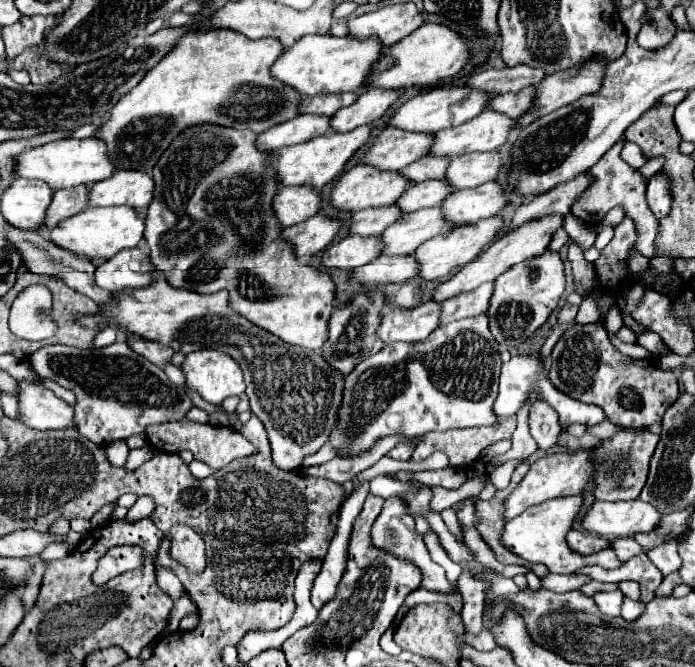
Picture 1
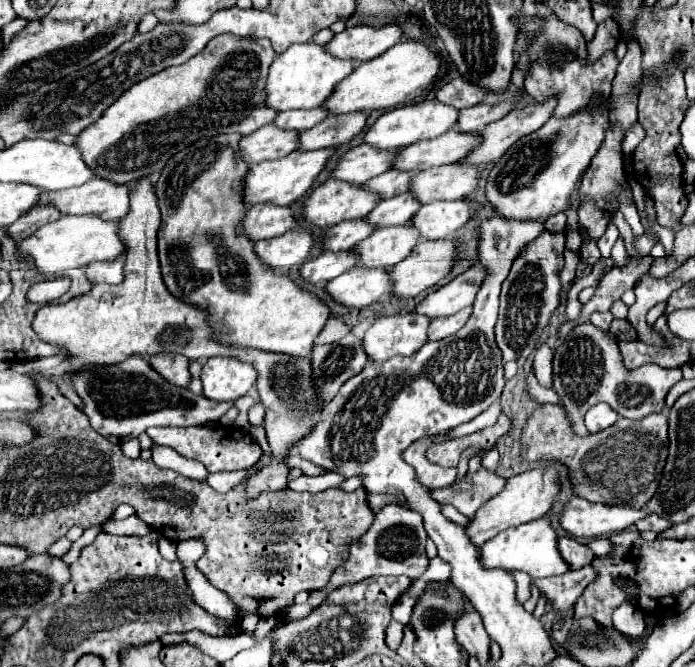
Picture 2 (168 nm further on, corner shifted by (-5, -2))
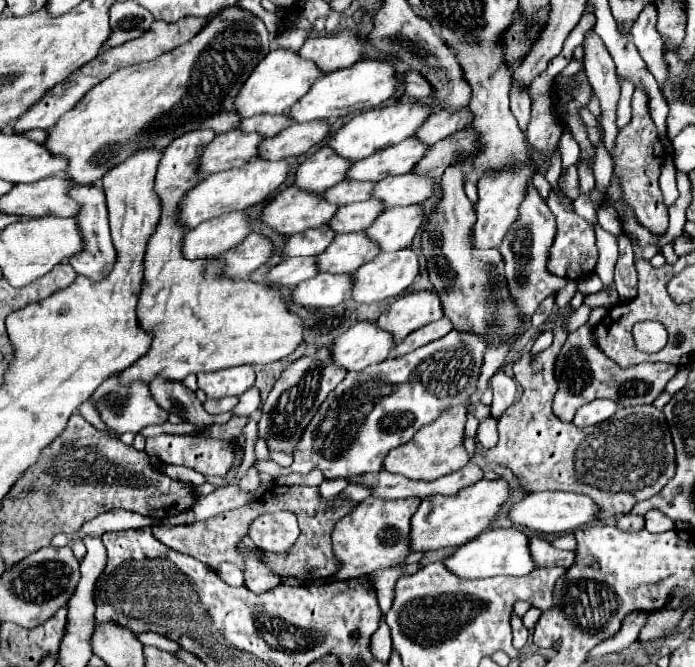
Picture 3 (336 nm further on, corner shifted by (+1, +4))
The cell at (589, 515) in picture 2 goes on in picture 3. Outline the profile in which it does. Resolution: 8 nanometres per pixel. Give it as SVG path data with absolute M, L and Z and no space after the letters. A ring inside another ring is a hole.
M536 492L522 498L518 504L512 504L508 518L516 526L530 528L534 532L544 534L560 534L560 532L574 532L586 524L590 524L596 518L598 508L594 502L582 494L574 492Z

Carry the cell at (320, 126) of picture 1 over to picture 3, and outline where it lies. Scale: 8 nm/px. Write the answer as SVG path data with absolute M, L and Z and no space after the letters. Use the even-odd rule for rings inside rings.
M230 130L226 134L216 134L210 144L204 146L198 170L202 174L216 174L230 168L246 164L258 152L260 134L242 134L240 130Z

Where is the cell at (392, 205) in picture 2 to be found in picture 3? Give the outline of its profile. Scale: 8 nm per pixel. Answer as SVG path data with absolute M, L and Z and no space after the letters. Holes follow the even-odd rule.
M366 200L366 202L356 202L354 206L340 206L338 212L326 222L326 226L334 234L352 234L352 232L362 232L374 218L382 212L382 206L378 202Z

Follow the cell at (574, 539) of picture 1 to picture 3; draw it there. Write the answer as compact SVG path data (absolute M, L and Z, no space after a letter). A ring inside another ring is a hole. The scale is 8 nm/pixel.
M540 536L530 538L530 554L534 564L540 566L560 566L560 568L570 568L574 564L574 552L562 552L556 550L548 540Z

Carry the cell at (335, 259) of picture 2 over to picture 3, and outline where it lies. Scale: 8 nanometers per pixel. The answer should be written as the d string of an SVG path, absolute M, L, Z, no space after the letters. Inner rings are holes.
M284 258L278 266L270 268L268 272L268 282L278 284L278 286L288 286L294 288L298 282L316 276L314 270L314 258Z

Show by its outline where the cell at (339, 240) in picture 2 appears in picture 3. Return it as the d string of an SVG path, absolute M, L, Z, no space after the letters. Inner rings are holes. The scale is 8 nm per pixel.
M326 226L304 230L286 240L282 256L316 256L316 254L322 254L322 250L326 250L326 246L332 240L334 240L334 234L330 234Z

